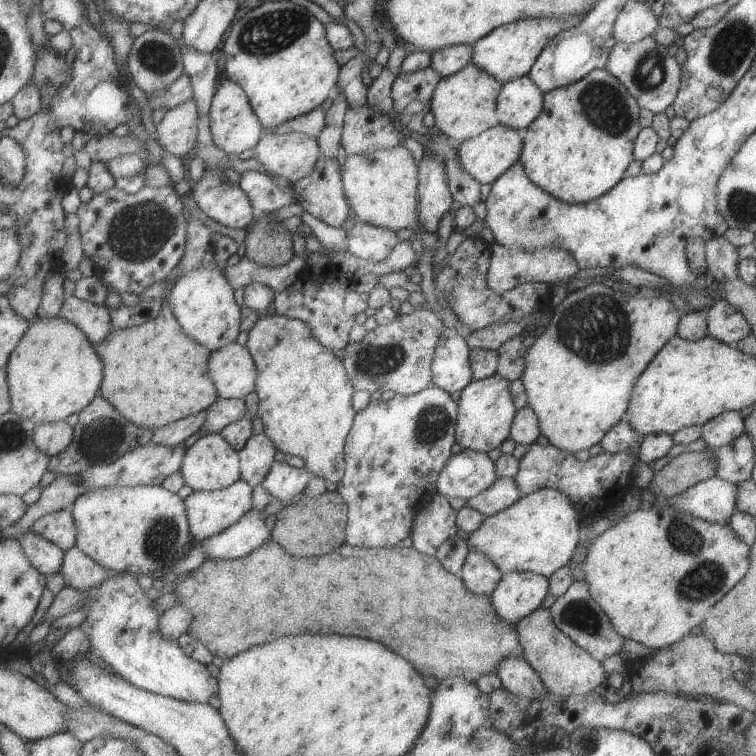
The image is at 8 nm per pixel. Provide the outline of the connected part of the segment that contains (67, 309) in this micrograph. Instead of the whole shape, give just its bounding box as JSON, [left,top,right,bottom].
[58,296,114,346]

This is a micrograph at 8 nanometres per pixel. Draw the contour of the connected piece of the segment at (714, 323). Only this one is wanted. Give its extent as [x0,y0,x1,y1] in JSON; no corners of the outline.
[705,300,751,344]

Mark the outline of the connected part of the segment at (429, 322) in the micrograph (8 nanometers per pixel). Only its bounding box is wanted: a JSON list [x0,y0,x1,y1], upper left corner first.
[341,308,446,396]

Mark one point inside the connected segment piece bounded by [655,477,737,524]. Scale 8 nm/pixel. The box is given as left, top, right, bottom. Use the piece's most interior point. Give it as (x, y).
(713, 500)

